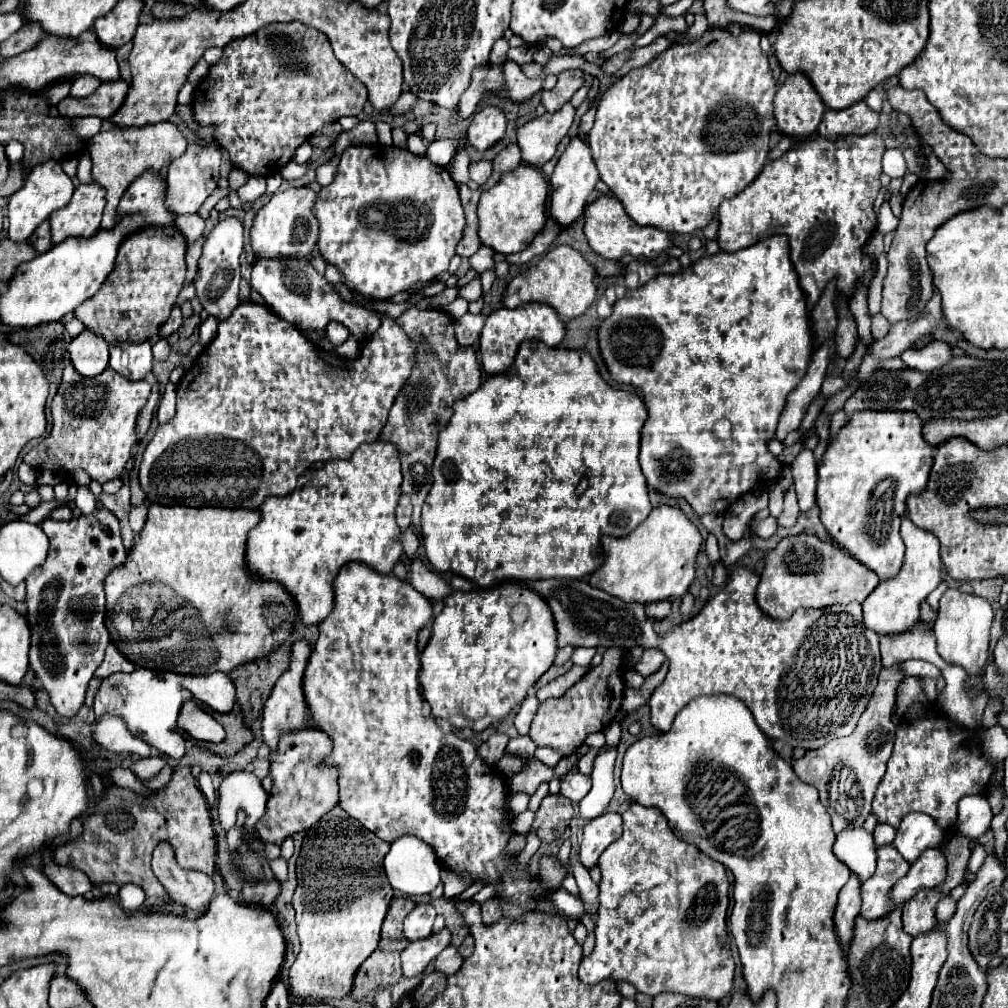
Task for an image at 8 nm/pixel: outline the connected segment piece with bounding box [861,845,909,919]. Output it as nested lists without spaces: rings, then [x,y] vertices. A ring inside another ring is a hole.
[[[891,845],[877,849],[877,869],[861,887],[861,915],[865,919],[879,919],[893,909],[891,889],[901,877],[905,877],[907,871],[909,861],[905,861],[897,853],[897,849],[893,849]]]

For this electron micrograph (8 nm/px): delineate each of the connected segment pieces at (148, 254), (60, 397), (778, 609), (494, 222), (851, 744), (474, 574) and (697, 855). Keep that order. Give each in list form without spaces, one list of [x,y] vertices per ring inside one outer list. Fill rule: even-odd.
[[[147,227],[125,239],[117,253],[117,263],[105,285],[97,295],[89,297],[75,309],[75,317],[85,323],[87,329],[99,333],[105,341],[145,341],[159,333],[161,325],[169,319],[169,313],[177,301],[177,293],[183,289],[187,271],[187,241],[177,227]]]
[[[73,365],[65,367],[63,381],[51,403],[51,435],[33,447],[23,461],[35,469],[49,469],[53,473],[83,469],[99,483],[119,479],[137,443],[137,417],[149,393],[151,385],[147,381],[129,381],[113,373],[113,369],[105,369],[97,377],[83,377]]]
[[[793,535],[785,537],[777,543],[777,547],[765,557],[765,569],[761,573],[761,583],[757,587],[757,605],[763,613],[767,613],[773,619],[789,619],[795,609],[799,607],[813,607],[813,609],[825,609],[835,603],[863,603],[873,589],[879,585],[879,577],[861,565],[855,557],[849,557],[849,553],[841,551],[839,547],[831,543],[819,541],[815,535]]]
[[[519,165],[517,169],[505,173],[497,185],[481,195],[479,201],[479,239],[483,245],[495,249],[497,253],[517,253],[537,237],[537,233],[545,227],[547,221],[547,195],[549,185],[545,177],[529,167]]]
[[[899,667],[881,669],[879,685],[873,697],[869,699],[869,705],[861,715],[853,735],[829,741],[819,749],[811,749],[793,763],[797,777],[817,787],[819,799],[829,811],[833,821],[833,831],[837,835],[847,827],[861,827],[867,815],[871,813],[873,795],[881,777],[885,775],[885,767],[893,749],[893,737],[897,731],[897,725],[891,721],[891,711],[895,701],[895,689],[901,677],[903,673],[899,673]]]
[[[523,341],[513,365],[497,375],[489,375],[481,389],[455,401],[449,425],[439,433],[437,457],[433,463],[433,487],[421,513],[421,533],[427,559],[437,571],[453,571],[471,579],[479,587],[493,587],[507,579],[581,579],[601,567],[601,537],[623,537],[631,533],[651,511],[647,481],[639,465],[639,439],[647,421],[647,409],[639,395],[613,389],[597,371],[597,363],[585,349],[547,347],[543,341]]]
[[[633,803],[623,815],[623,835],[611,843],[599,857],[599,869],[601,869],[601,883],[599,883],[599,911],[597,911],[597,927],[595,927],[595,949],[593,953],[581,961],[579,965],[579,979],[583,983],[595,985],[603,979],[613,979],[613,981],[629,981],[633,983],[641,993],[645,995],[659,995],[659,993],[683,993],[689,997],[699,997],[699,999],[713,999],[719,1001],[721,997],[729,995],[733,987],[733,969],[735,963],[731,959],[731,949],[729,949],[729,933],[727,933],[727,907],[729,907],[729,879],[725,865],[719,861],[711,859],[703,851],[699,851],[695,845],[681,841],[671,829],[665,817],[657,813],[657,809],[645,809],[643,805]]]

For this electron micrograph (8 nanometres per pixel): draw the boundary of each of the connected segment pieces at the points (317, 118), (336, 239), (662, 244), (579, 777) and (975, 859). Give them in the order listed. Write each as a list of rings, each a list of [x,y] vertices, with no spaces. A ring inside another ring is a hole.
[[[271,23],[245,39],[225,45],[219,63],[209,67],[209,75],[195,89],[193,113],[201,125],[215,125],[215,139],[229,151],[231,163],[249,175],[269,177],[279,173],[295,155],[295,149],[323,125],[335,123],[345,115],[359,115],[367,101],[365,85],[353,77],[333,55],[325,33],[303,23]]]
[[[383,145],[349,147],[343,151],[333,183],[317,193],[313,213],[319,219],[319,253],[341,269],[347,287],[375,299],[389,299],[401,291],[411,291],[417,283],[433,281],[439,273],[447,271],[465,227],[457,183],[447,169],[407,149]]]
[[[603,195],[585,207],[583,231],[587,235],[591,249],[607,259],[621,259],[625,255],[633,255],[633,257],[645,255],[649,259],[657,259],[673,247],[673,239],[669,237],[669,233],[659,233],[659,229],[649,229],[649,227],[641,229],[641,225],[633,225],[633,219],[625,213],[625,207],[621,207],[621,201],[609,195]]]
[[[575,771],[575,773],[569,773],[563,783],[561,783],[561,795],[571,799],[573,803],[579,803],[591,789],[591,777]]]
[[[975,845],[973,847],[973,851],[971,851],[971,859],[969,859],[969,863],[967,863],[967,869],[965,869],[965,879],[961,881],[961,885],[965,885],[969,879],[969,875],[973,875],[973,873],[977,873],[979,871],[979,867],[983,865],[983,861],[985,861],[985,857],[987,857],[987,847],[985,845]]]

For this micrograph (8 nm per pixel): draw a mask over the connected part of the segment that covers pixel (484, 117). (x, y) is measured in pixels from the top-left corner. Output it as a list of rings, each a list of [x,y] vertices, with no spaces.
[[[485,105],[471,119],[471,125],[467,131],[467,143],[479,151],[485,151],[487,147],[491,147],[493,143],[503,139],[505,127],[507,127],[505,113],[499,107]]]

